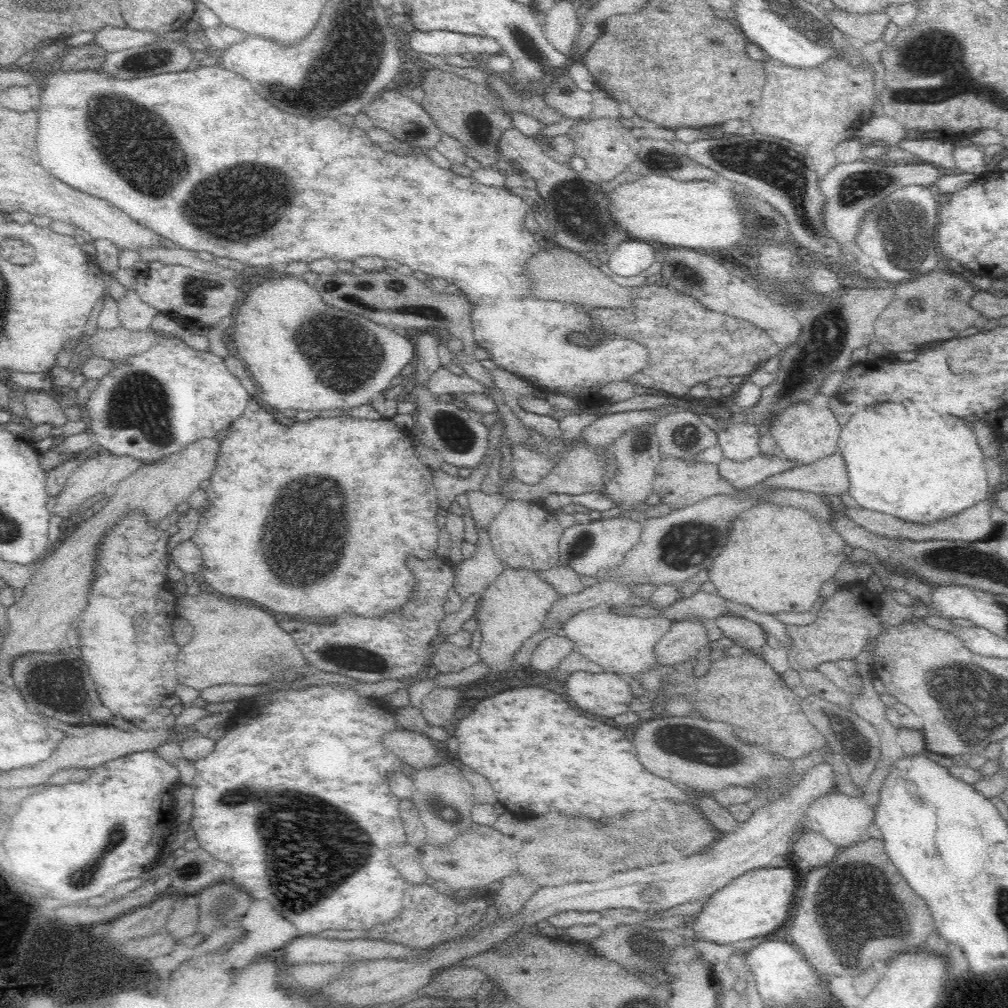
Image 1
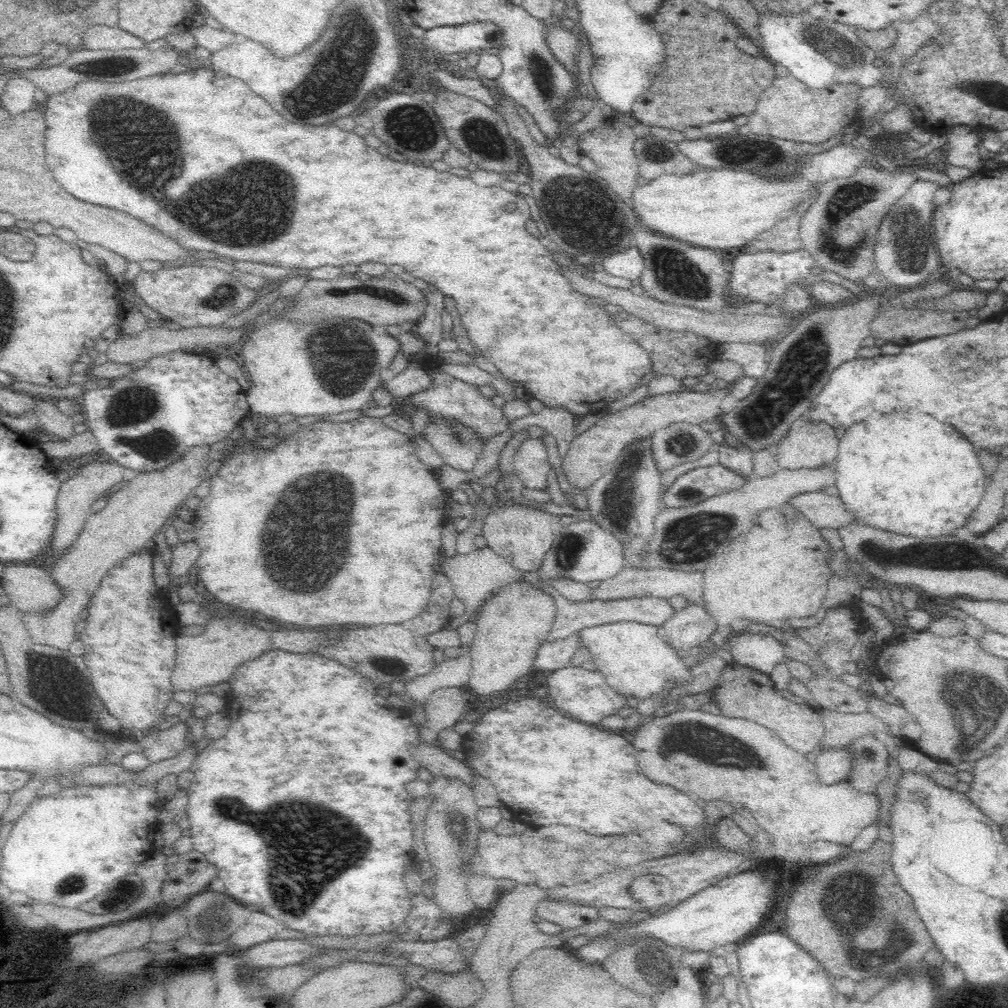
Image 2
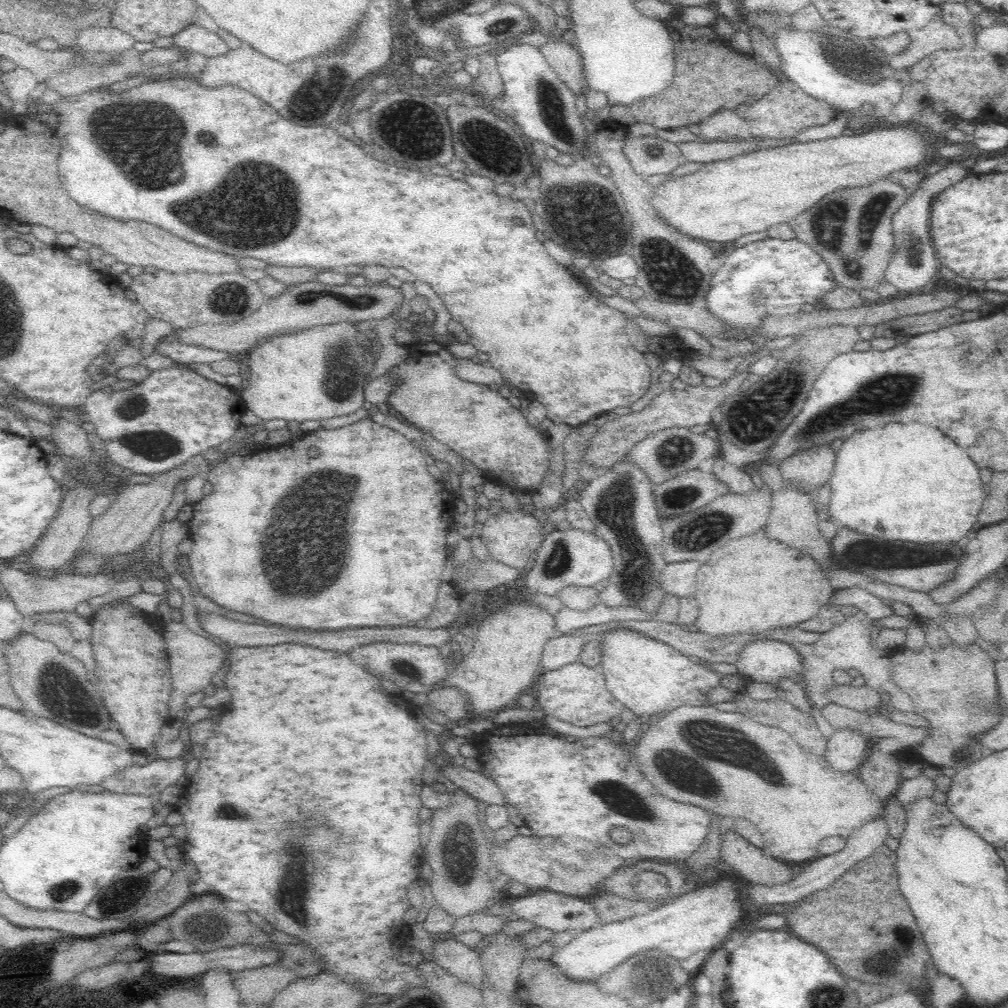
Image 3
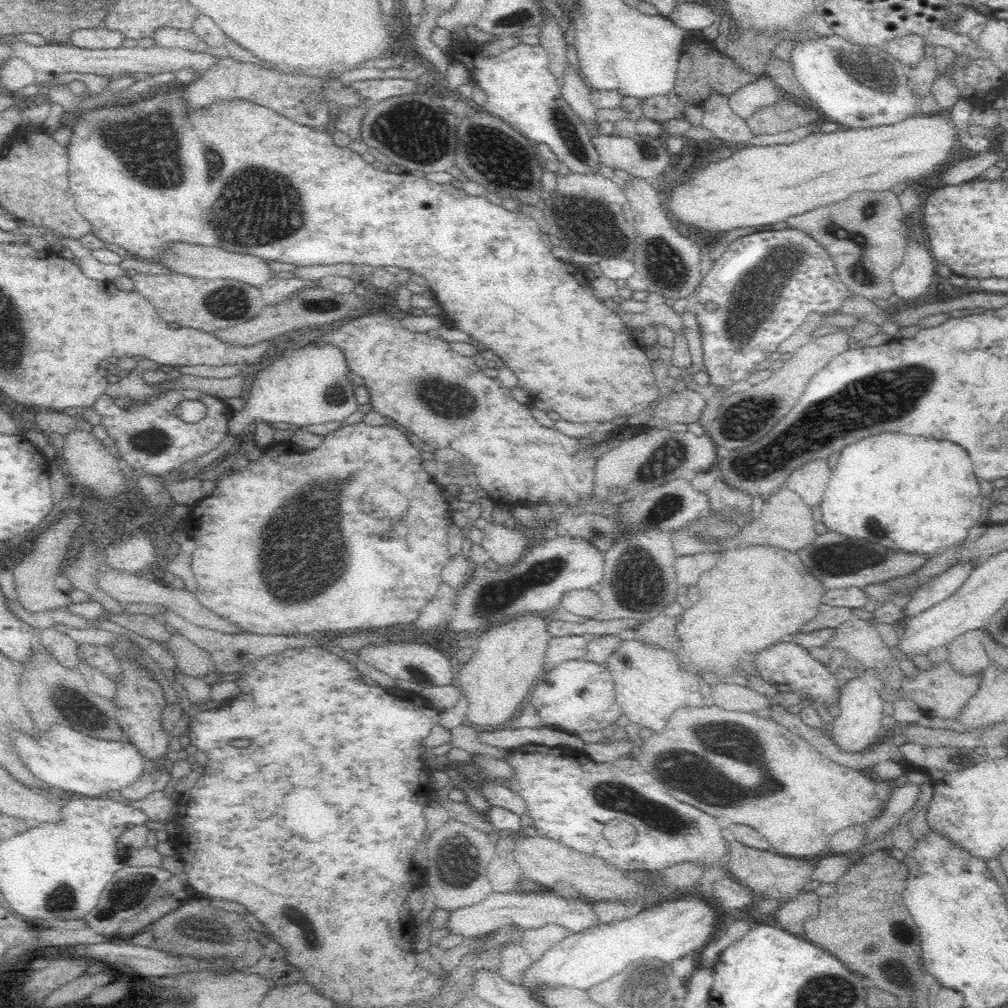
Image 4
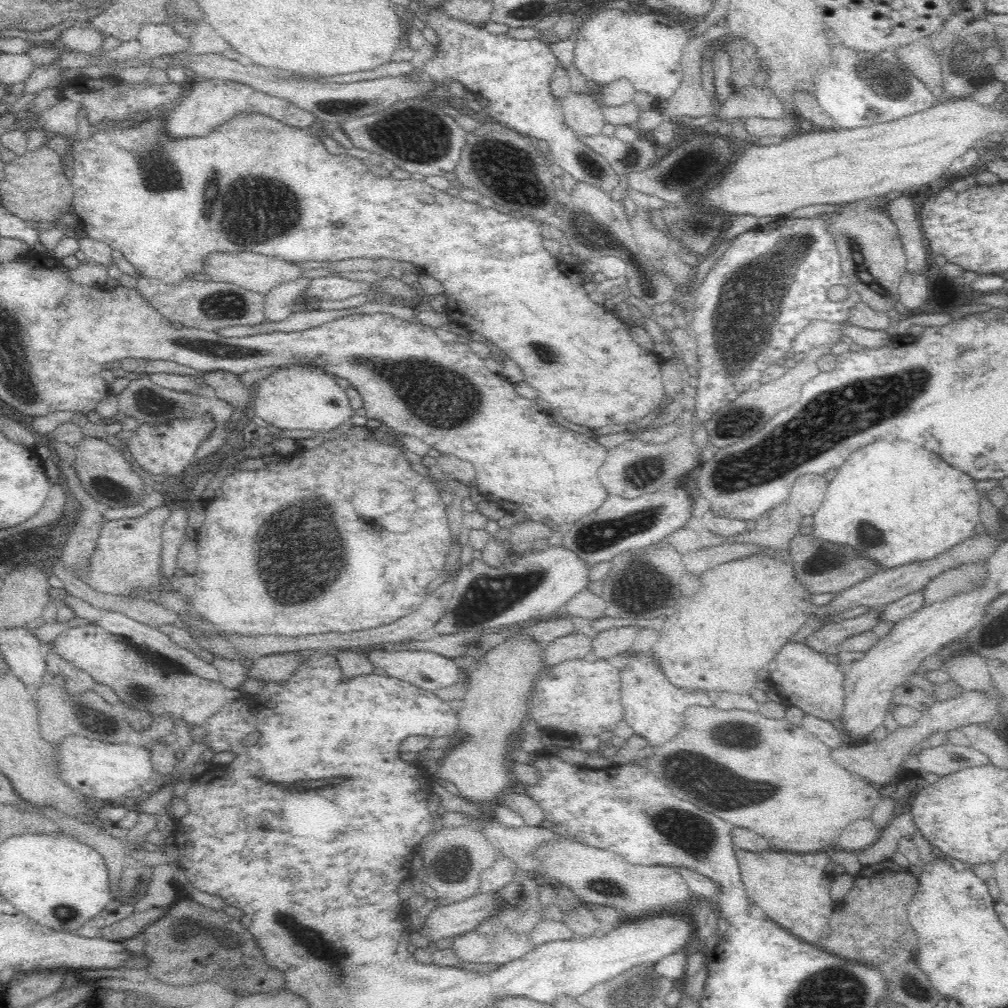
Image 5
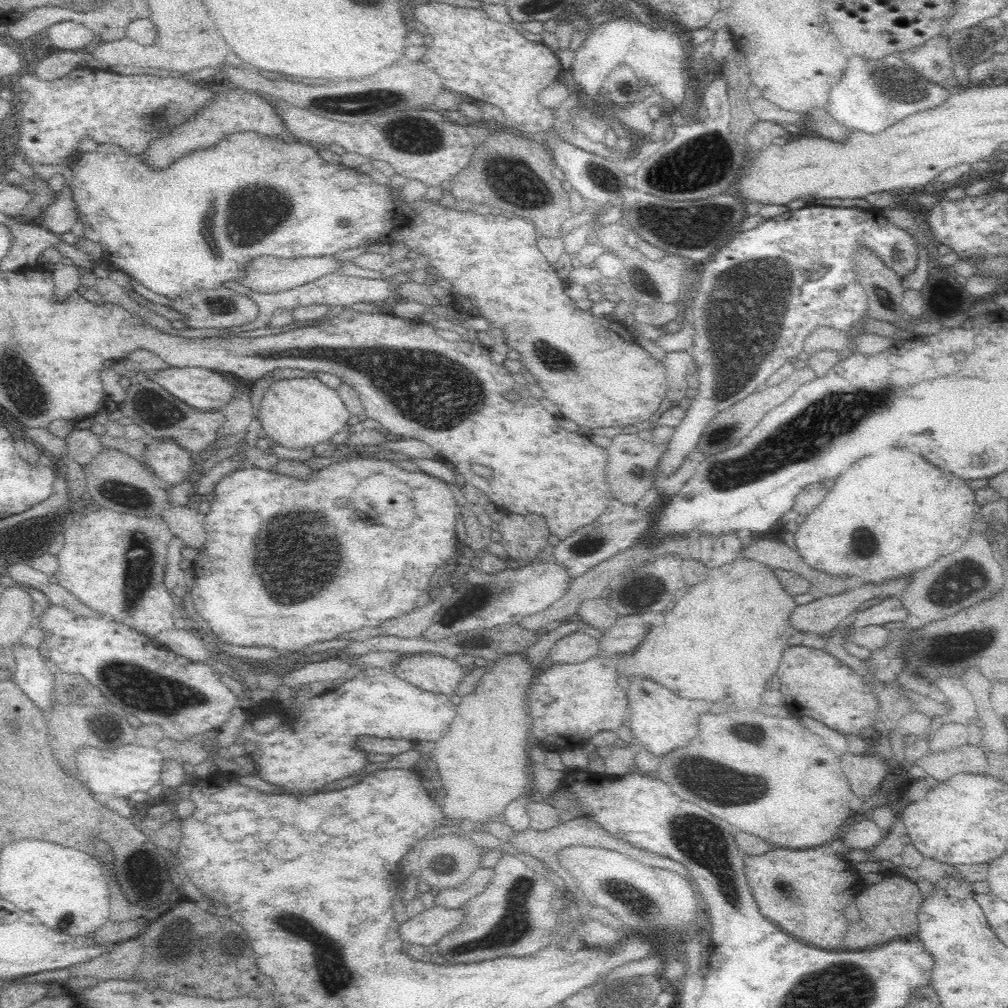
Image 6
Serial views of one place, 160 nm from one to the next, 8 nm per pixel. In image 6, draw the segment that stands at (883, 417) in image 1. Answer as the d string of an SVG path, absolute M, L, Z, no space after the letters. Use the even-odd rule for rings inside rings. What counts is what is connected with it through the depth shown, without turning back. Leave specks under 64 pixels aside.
M890 450L888 454L870 454L860 458L856 464L852 464L852 468L842 474L840 478L836 478L834 486L828 488L824 502L806 516L804 522L799 524L799 528L794 533L794 543L796 543L796 552L800 555L801 560L809 568L814 568L820 572L824 572L832 577L840 577L848 580L853 585L856 584L880 584L890 579L899 579L902 577L914 576L924 567L933 564L939 558L948 556L956 552L972 534L970 526L972 521L977 518L977 507L974 503L974 491L968 487L965 481L960 478L942 478L942 470L928 464L926 460L922 460L920 456L908 452L908 450Z

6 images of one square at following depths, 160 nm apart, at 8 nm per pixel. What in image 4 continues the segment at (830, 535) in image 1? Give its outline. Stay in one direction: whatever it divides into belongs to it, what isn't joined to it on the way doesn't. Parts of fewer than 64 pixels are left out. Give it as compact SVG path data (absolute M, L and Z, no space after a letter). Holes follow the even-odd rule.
M746 546L726 550L720 562L704 572L696 585L702 598L692 608L681 612L681 619L676 622L674 630L682 646L676 652L676 656L680 658L680 667L692 672L692 675L710 672L718 676L734 672L736 660L742 658L742 652L750 652L750 657L753 657L765 648L798 633L803 624L817 615L821 598L826 591L822 583L806 571L798 555L775 546Z

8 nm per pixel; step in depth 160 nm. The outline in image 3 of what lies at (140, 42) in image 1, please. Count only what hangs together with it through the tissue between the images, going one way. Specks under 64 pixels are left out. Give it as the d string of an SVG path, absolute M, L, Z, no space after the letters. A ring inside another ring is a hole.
M112 26L86 27L78 32L75 47L86 52L121 53L132 48L135 40Z

